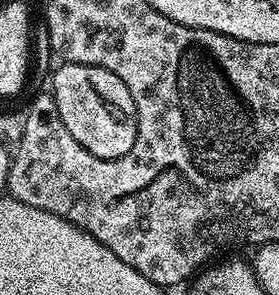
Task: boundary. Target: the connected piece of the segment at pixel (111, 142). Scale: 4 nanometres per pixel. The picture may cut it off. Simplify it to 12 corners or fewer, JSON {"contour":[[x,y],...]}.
{"contour":[[59,63],[54,111],[89,153],[132,150],[138,111],[116,74]]}

